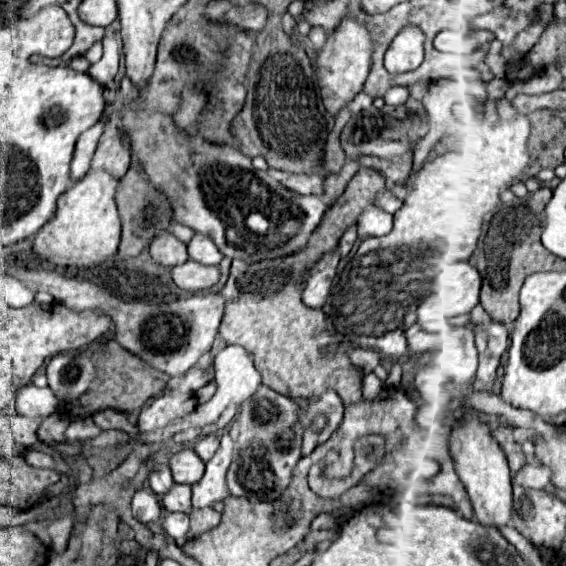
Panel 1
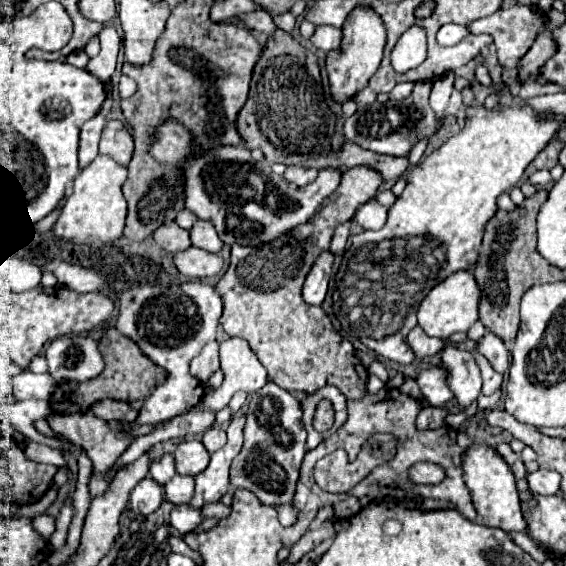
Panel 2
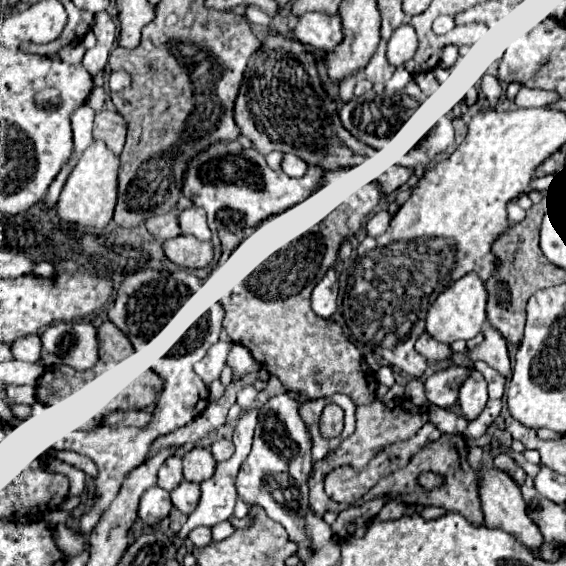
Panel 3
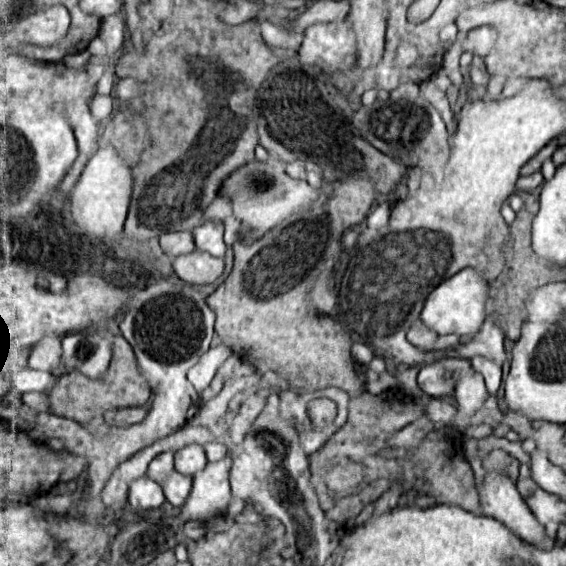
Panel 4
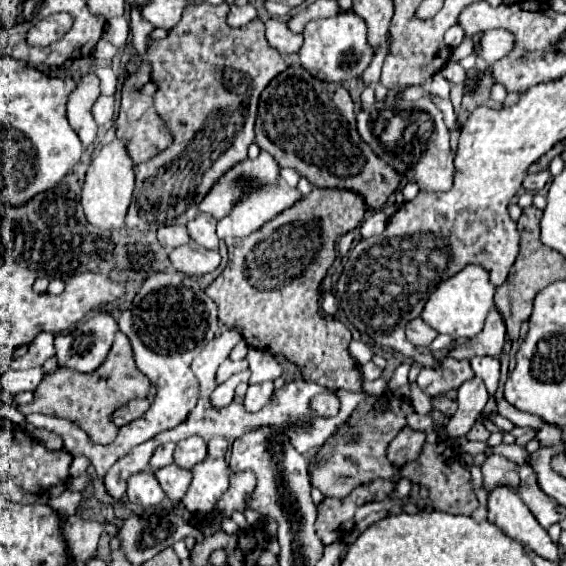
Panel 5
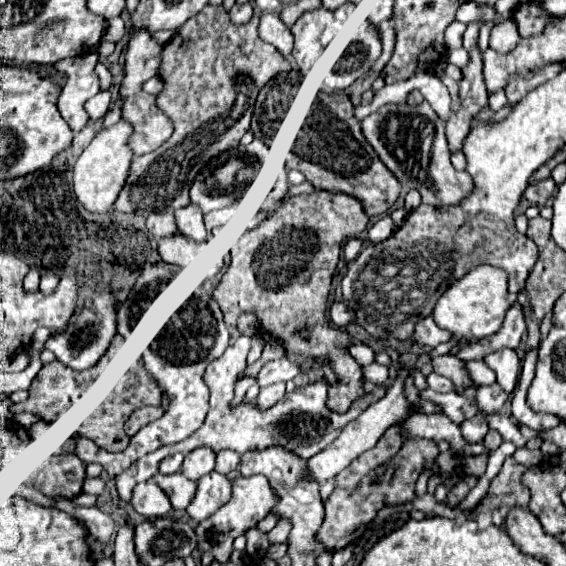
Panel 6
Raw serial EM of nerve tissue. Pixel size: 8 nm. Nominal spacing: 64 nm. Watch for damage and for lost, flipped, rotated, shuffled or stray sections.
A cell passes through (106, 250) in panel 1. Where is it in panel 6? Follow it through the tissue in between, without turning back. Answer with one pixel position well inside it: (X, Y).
(100, 172)

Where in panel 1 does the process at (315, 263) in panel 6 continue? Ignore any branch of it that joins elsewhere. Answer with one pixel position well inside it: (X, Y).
(265, 314)

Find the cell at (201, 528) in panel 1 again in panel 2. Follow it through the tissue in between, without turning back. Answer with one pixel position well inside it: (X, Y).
(218, 510)

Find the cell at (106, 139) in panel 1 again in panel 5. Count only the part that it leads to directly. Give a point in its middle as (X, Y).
(142, 129)

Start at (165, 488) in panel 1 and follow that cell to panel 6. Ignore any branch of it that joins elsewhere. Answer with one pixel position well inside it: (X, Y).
(173, 465)

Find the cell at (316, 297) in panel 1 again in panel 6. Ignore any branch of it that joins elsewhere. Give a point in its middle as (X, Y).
(339, 315)

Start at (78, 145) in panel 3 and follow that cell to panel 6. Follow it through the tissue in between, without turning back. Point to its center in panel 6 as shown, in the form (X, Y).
(82, 83)

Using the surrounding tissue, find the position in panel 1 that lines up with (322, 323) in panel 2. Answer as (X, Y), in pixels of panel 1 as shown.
(323, 325)

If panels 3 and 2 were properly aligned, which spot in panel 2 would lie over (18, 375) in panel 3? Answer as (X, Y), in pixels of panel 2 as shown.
(28, 386)

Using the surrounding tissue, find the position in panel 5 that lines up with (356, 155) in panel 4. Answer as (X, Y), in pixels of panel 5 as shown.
(350, 158)

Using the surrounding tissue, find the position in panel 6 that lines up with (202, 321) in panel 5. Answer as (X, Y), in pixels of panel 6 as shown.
(212, 328)

